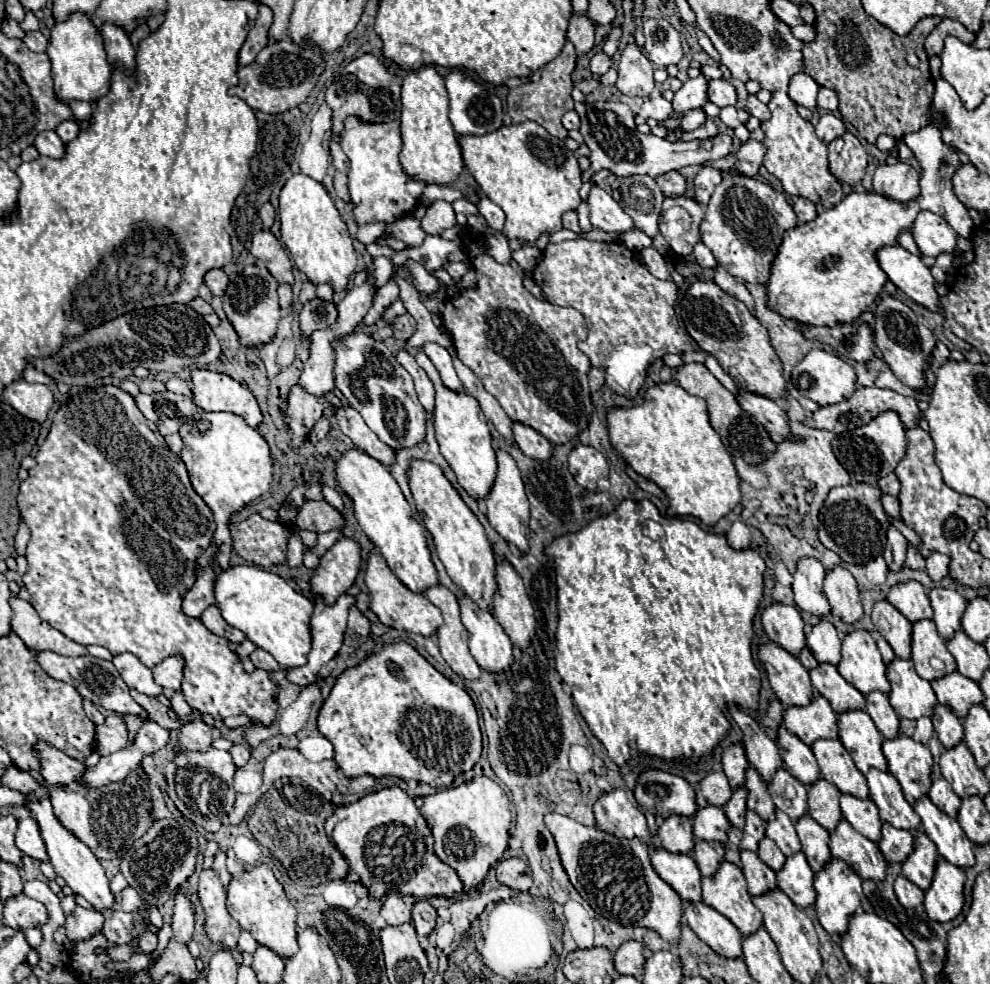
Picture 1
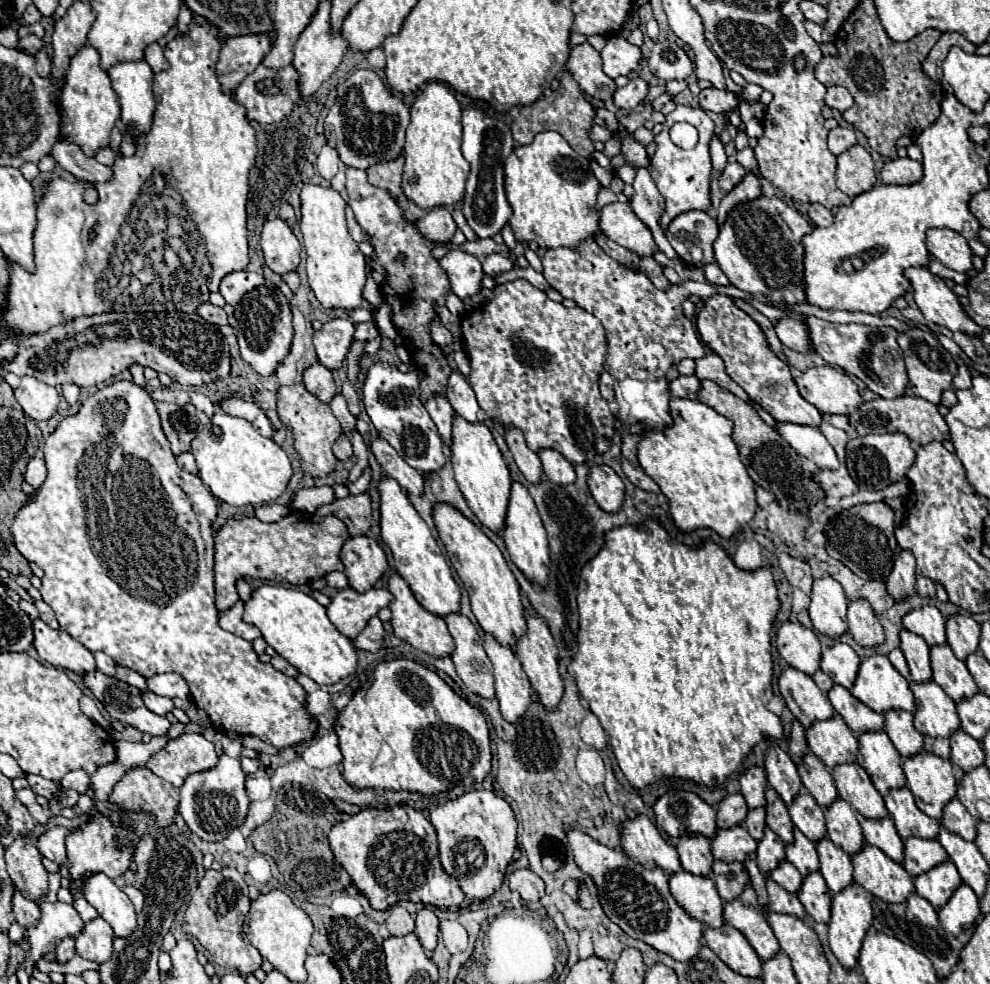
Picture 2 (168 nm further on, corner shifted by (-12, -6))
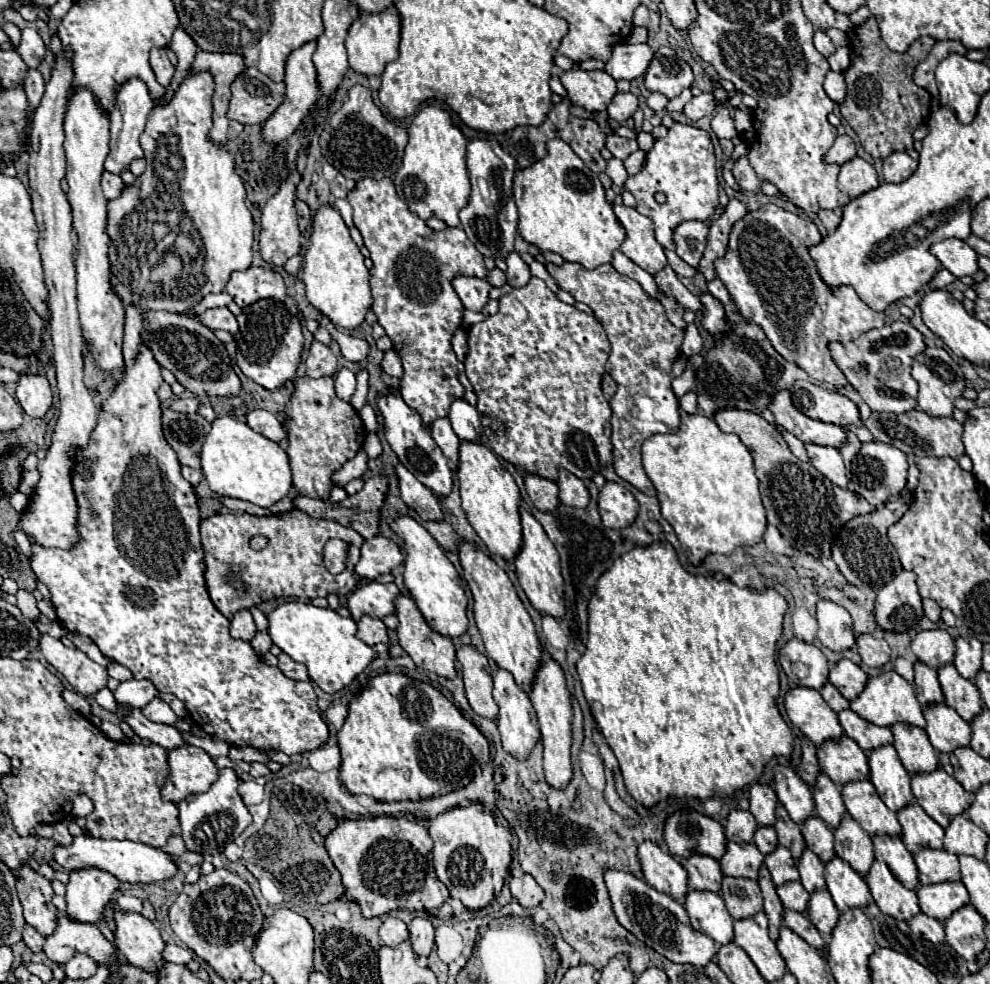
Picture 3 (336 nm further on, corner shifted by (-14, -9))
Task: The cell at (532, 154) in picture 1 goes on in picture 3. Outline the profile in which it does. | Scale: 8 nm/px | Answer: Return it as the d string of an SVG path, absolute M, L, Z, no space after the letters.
M550 139L546 143L546 157L538 159L526 169L518 169L514 173L514 201L520 213L518 233L532 245L540 247L542 251L552 251L562 255L566 261L580 263L586 269L594 269L602 263L612 261L612 251L616 251L624 241L624 229L618 225L610 203L604 199L604 187L594 171L590 171L584 161L570 149L568 143L562 139Z

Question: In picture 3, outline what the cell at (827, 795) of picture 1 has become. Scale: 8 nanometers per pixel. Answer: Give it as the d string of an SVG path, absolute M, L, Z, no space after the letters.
M844 815L840 825L834 829L834 849L836 855L848 861L860 875L866 875L874 861L870 835L862 831L858 821L854 821L850 815Z

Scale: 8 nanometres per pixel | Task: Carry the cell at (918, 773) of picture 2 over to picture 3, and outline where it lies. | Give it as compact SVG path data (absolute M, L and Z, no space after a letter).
M938 767L930 773L912 775L912 793L914 793L916 803L942 827L948 827L952 817L964 813L970 807L970 801L974 801L974 795L966 793L966 789L956 781L956 777L948 775L942 767Z

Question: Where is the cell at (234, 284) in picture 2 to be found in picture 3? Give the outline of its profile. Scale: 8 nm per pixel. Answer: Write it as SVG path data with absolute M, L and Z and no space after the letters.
M250 267L246 271L232 273L226 293L240 307L252 305L258 299L286 299L284 279L270 267Z

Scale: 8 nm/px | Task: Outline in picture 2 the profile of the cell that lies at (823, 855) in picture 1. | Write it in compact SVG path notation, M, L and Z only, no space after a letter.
M828 838L820 840L816 844L816 850L820 856L820 874L824 876L830 892L838 894L840 890L848 888L854 882L850 856Z

